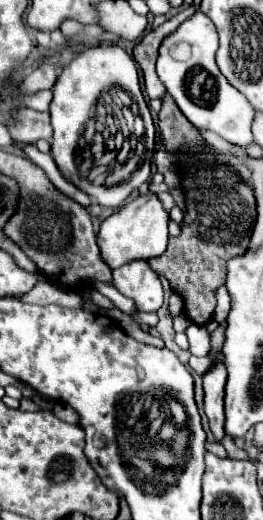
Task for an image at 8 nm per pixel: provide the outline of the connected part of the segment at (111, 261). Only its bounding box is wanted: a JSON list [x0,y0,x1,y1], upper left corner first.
[97,192,169,270]

